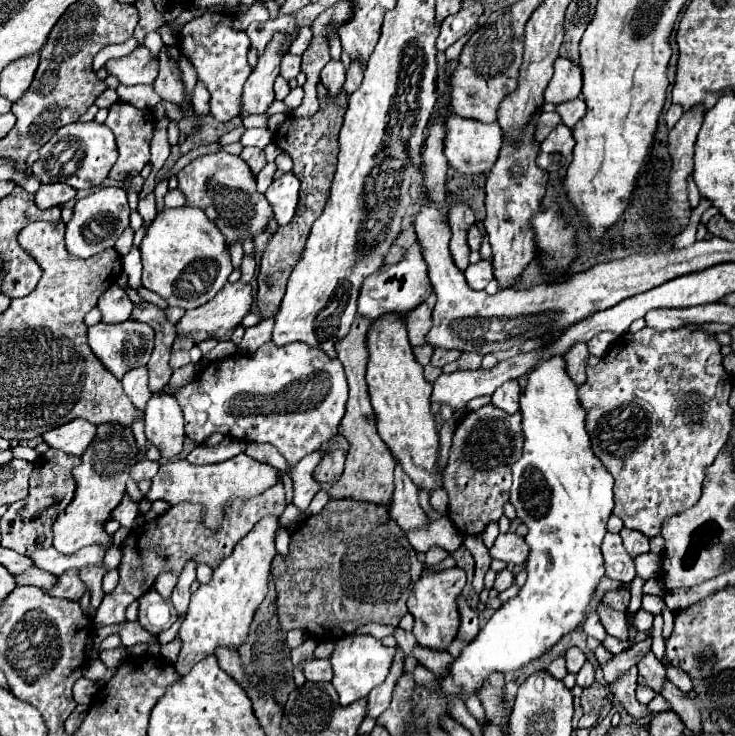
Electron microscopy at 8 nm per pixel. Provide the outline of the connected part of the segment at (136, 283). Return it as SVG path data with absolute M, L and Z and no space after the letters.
M133 248L127 256L123 256L123 270L129 276L129 286L139 290L141 284L141 254L139 248Z

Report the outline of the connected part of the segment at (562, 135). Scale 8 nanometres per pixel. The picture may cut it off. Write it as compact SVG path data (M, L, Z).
M559 124L551 130L551 134L543 140L539 146L537 166L541 166L547 172L557 172L559 168L569 164L571 152L573 152L575 140L571 136L571 130L565 124Z

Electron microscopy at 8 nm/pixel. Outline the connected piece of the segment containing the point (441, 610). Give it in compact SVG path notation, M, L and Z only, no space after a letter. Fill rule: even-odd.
M461 568L443 570L437 574L423 570L423 576L417 580L417 584L407 600L409 612L415 618L413 634L419 642L419 646L431 648L431 650L447 650L449 644L455 640L459 622L461 622L459 610L457 610L457 598L461 596L463 586L465 586L465 572Z

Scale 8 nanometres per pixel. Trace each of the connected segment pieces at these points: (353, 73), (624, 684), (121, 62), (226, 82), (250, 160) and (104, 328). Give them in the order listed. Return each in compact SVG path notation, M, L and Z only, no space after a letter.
M351 60L351 66L349 66L347 74L345 74L345 84L343 84L343 88L345 88L349 94L359 88L359 84L361 84L361 80L363 80L363 70L365 70L365 68L363 68L359 62Z
M631 666L631 670L627 670L623 676L619 676L615 682L609 684L611 694L615 696L615 700L625 708L625 712L633 718L645 718L649 716L649 708L645 704L641 704L635 698L635 688L637 688L637 666Z
M141 46L139 50L125 58L109 60L105 68L109 74L119 76L119 80L127 86L153 84L153 80L157 78L157 60L145 46Z
M207 12L201 18L193 18L191 22L187 22L179 32L181 50L193 62L199 80L207 86L211 94L211 114L219 122L229 122L239 114L243 84L251 74L251 66L247 62L249 38L245 32L233 30L231 22L233 22L231 14Z
M243 148L241 160L245 160L249 164L249 168L253 168L253 176L257 176L261 172L261 168L267 164L265 154L259 148Z
M127 320L127 322L121 322L121 324L99 322L99 324L89 328L89 346L91 346L91 350L101 360L101 364L119 380L129 370L139 368L139 366L149 362L149 356L153 352L153 340L155 340L153 328L149 324L143 324L143 322L137 322L137 320Z

